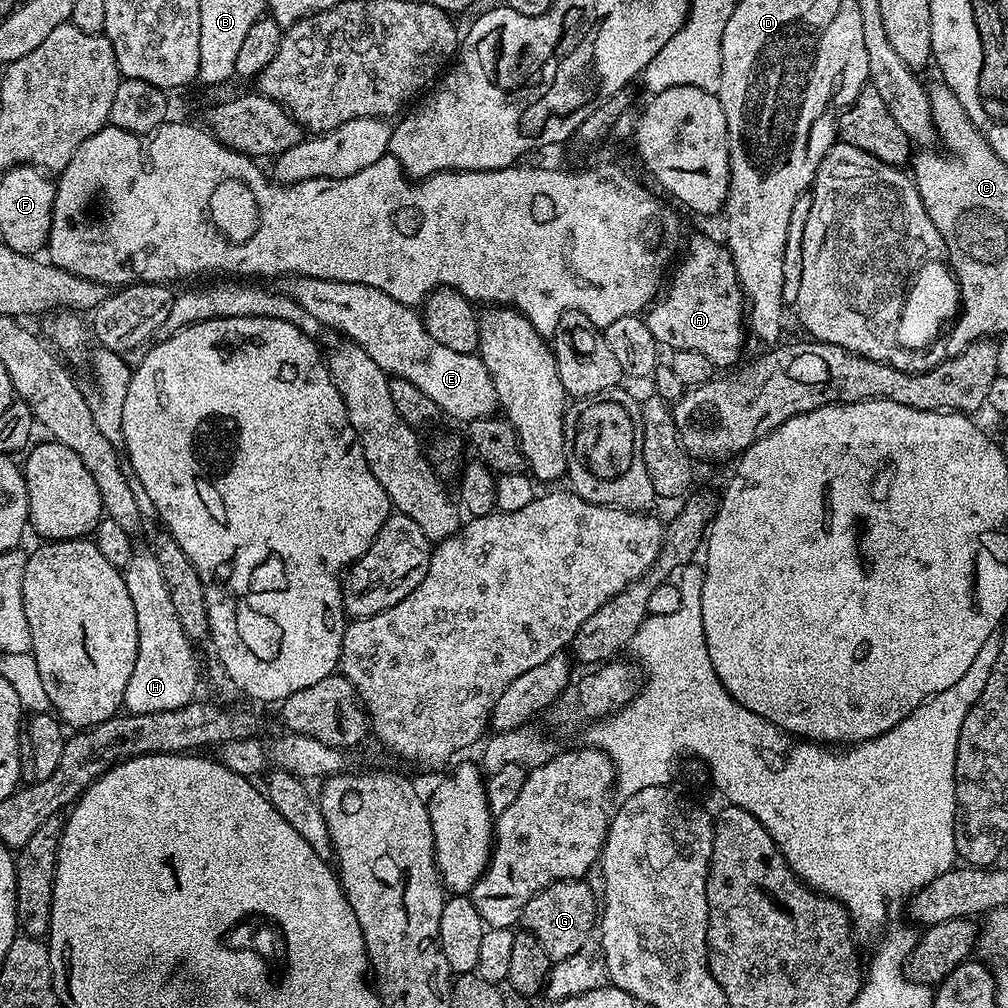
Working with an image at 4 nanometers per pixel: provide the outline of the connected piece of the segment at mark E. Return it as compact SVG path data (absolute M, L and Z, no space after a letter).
M281 276L278 291L294 298L308 314L314 314L325 329L337 328L345 332L347 339L357 344L389 377L408 380L430 402L440 407L441 413L467 422L483 416L491 416L497 411L498 401L494 382L480 361L479 355L471 352L450 350L442 342L434 342L426 330L421 313L413 305L398 302L374 286L362 286L358 282L327 280L313 276Z

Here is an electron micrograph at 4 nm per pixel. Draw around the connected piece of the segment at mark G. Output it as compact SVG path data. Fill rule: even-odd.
M583 879L559 880L526 902L522 924L538 942L542 942L542 950L546 950L553 962L565 960L570 954L578 954L578 950L593 939L598 928L598 897Z

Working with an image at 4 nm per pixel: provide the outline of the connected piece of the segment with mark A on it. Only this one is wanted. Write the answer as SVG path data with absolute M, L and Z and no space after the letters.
M692 236L688 253L671 269L662 295L647 309L650 334L668 350L698 350L717 369L728 368L740 356L746 336L746 301L732 255L723 243L708 236Z

